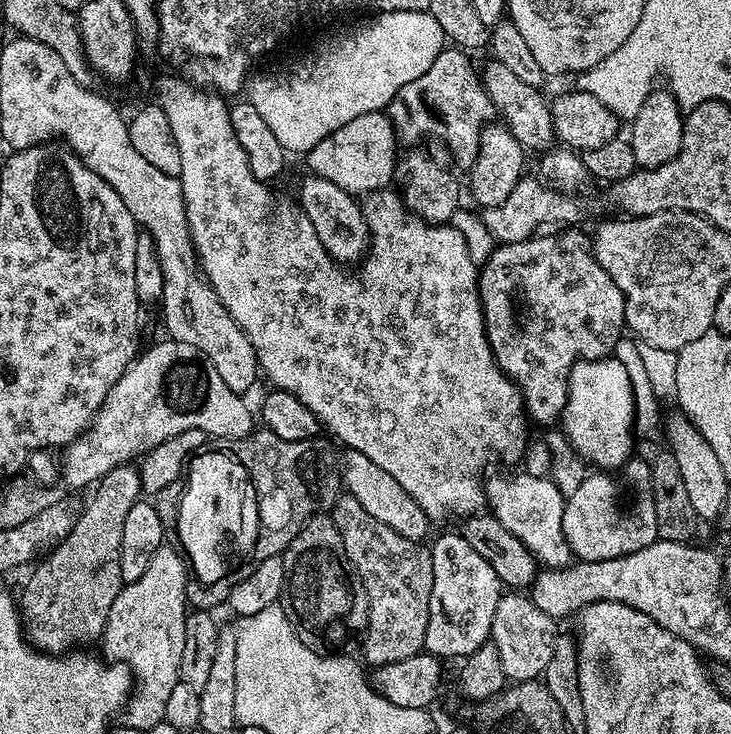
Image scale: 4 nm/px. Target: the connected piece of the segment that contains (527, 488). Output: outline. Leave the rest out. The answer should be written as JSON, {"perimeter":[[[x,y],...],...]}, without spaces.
{"perimeter":[[[520,476],[517,480],[488,480],[486,484],[486,500],[490,508],[491,515],[499,520],[500,525],[506,530],[510,530],[514,535],[524,543],[532,551],[532,553],[539,553],[540,544],[556,543],[553,546],[552,564],[556,566],[568,566],[573,563],[574,557],[570,546],[566,542],[566,538],[562,534],[562,514],[564,513],[564,501],[566,497],[562,495],[551,479],[540,476]]]}

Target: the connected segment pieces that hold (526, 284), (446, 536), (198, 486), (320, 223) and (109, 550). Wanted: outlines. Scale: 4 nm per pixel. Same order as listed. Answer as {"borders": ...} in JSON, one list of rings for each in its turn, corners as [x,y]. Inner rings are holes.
{"borders":[[[[556,230],[522,242],[500,244],[478,272],[484,329],[488,332],[493,357],[523,392],[524,407],[535,423],[536,420],[540,424],[552,424],[555,420],[557,423],[563,417],[572,365],[578,360],[611,357],[625,327],[622,290],[618,290],[614,278],[602,270],[592,253],[591,239],[576,231],[580,230]]],[[[444,532],[436,541],[430,544],[432,550],[432,565],[434,566],[434,586],[430,586],[430,618],[426,622],[426,638],[424,651],[431,656],[447,658],[457,656],[463,658],[474,654],[478,646],[489,643],[491,637],[491,622],[502,595],[502,585],[498,574],[494,574],[494,566],[466,542],[459,532]]],[[[208,451],[189,459],[174,528],[178,530],[181,549],[195,579],[216,585],[251,554],[260,535],[260,525],[251,471],[228,454]]],[[[311,174],[305,176],[305,180],[300,184],[300,208],[306,214],[306,218],[310,218],[322,246],[332,255],[333,261],[341,266],[349,266],[348,264],[352,263],[355,265],[367,253],[370,243],[368,227],[357,197],[342,190],[342,186],[334,186],[334,182],[326,178]]],[[[131,463],[119,464],[100,479],[94,491],[96,493],[89,498],[88,505],[79,509],[70,534],[43,557],[44,561],[41,559],[35,565],[37,568],[29,574],[22,596],[18,598],[24,639],[41,652],[67,654],[77,646],[88,646],[84,644],[91,640],[99,641],[104,635],[106,618],[110,618],[110,606],[114,606],[114,598],[118,598],[120,589],[125,585],[120,565],[122,525],[126,523],[130,506],[134,506],[142,496],[139,471]]]]}

